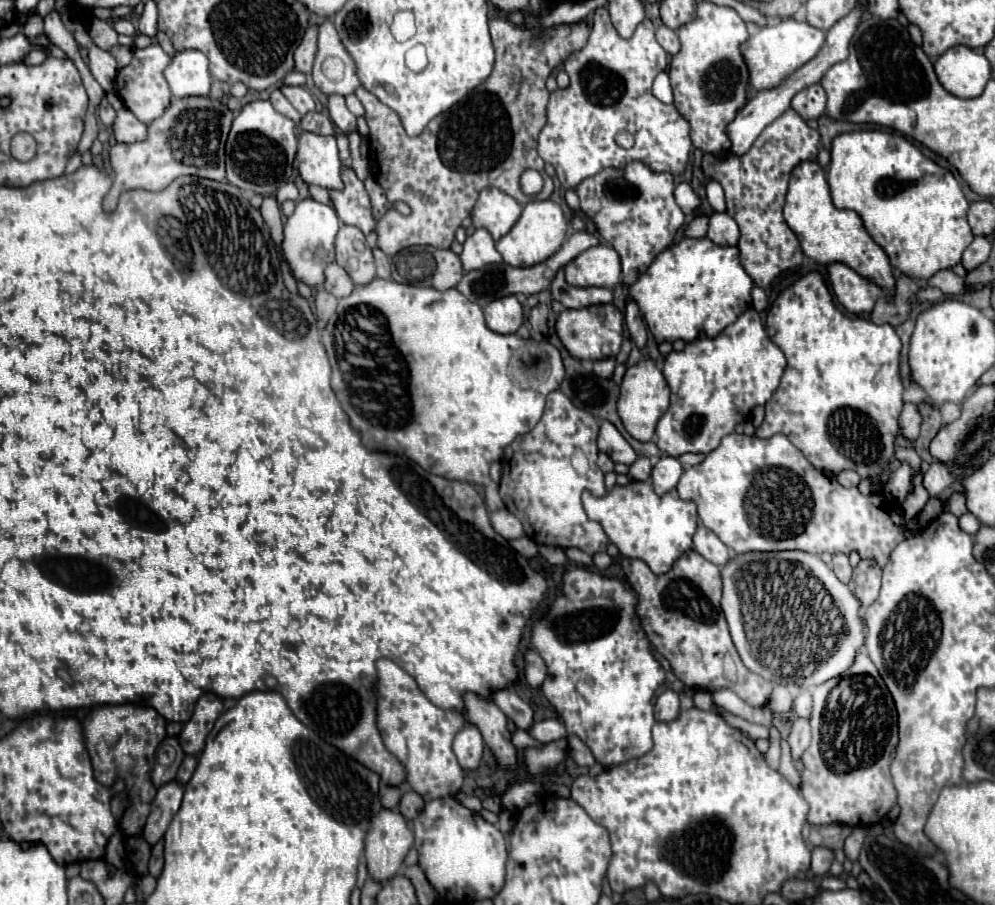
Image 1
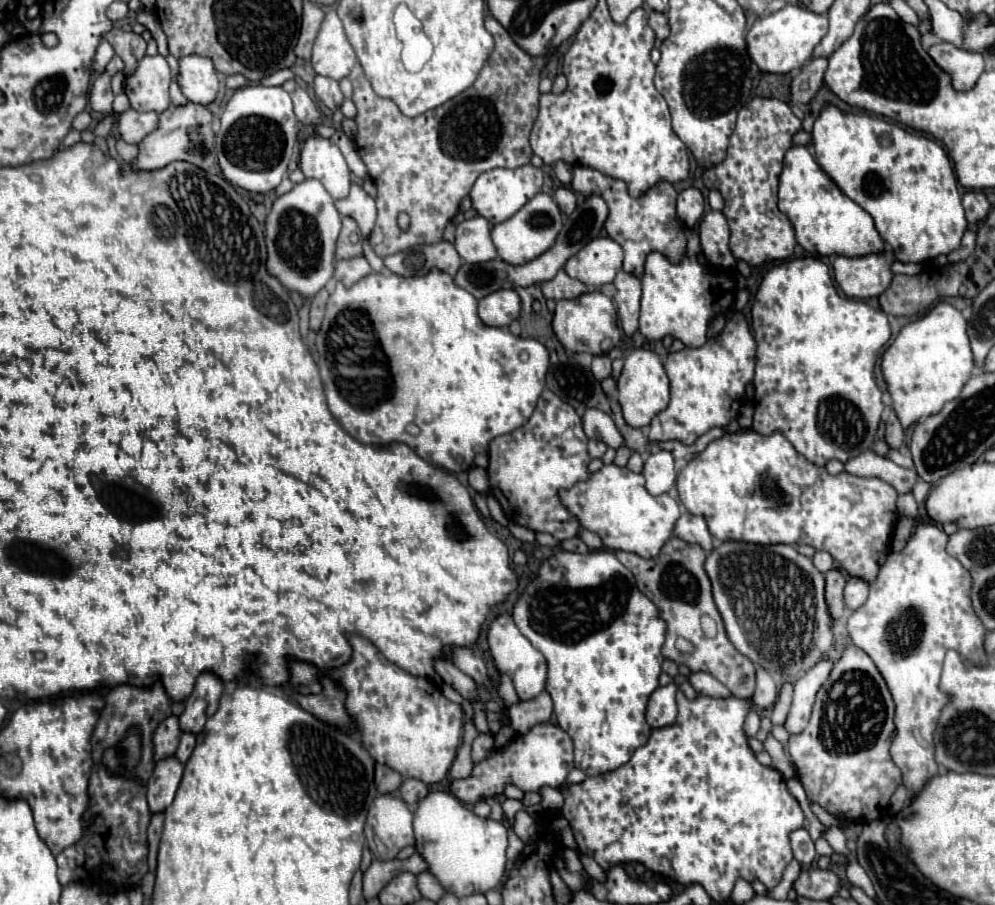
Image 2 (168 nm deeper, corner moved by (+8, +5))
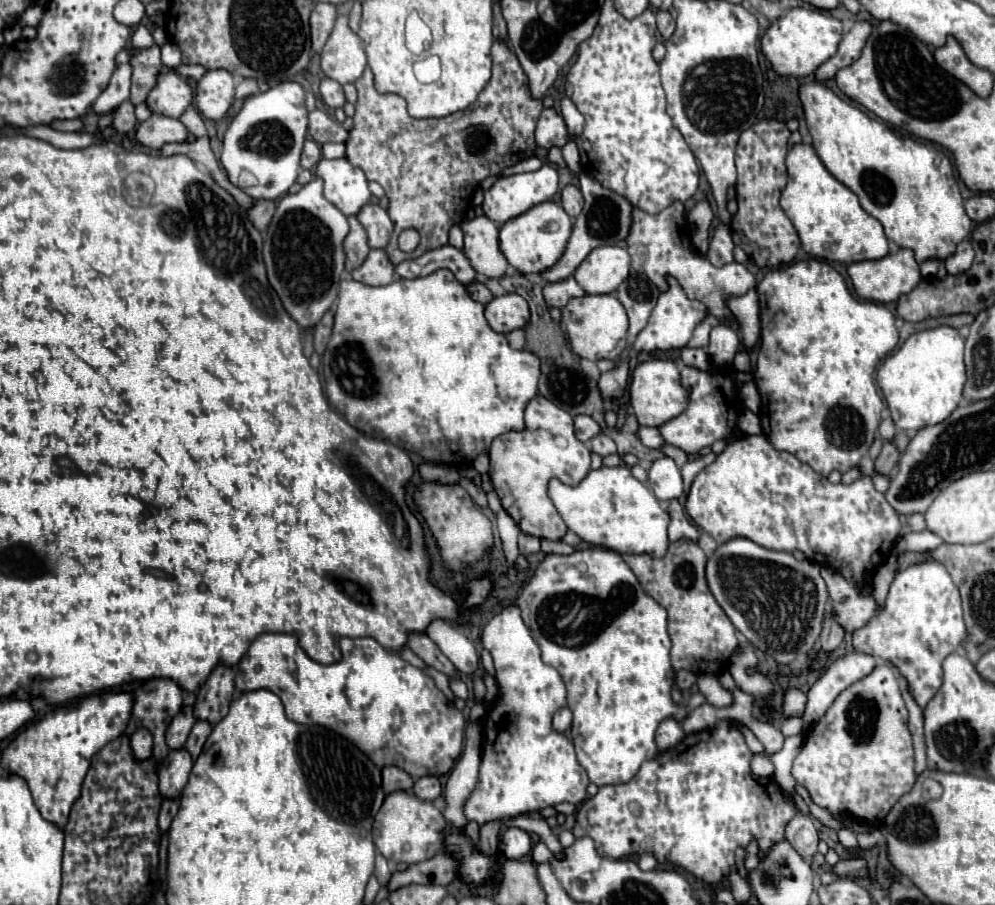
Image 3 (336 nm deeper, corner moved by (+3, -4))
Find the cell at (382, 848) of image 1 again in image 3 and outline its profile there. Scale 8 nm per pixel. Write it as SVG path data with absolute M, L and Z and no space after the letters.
M393 792L385 798L381 810L375 816L373 822L373 844L375 848L391 862L405 862L405 864L417 864L425 858L431 858L443 848L441 842L441 830L445 828L443 814L431 804L421 802L419 798L413 798L411 792Z

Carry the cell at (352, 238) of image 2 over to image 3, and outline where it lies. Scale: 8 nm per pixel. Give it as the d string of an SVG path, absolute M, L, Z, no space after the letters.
M349 216L349 224L351 224L351 232L345 238L345 254L347 254L347 262L345 268L347 272L355 270L357 266L361 266L361 262L367 258L369 254L369 246L367 246L367 234L365 228L357 222L355 216Z

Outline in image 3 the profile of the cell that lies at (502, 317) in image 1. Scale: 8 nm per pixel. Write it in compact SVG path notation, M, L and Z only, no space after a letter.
M505 294L493 298L485 306L485 318L493 330L499 334L509 334L517 328L525 328L529 322L529 306L519 294Z

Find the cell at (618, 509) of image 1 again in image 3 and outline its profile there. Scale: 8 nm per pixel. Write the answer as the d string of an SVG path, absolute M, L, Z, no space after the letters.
M623 464L617 468L601 466L599 470L591 470L579 486L567 486L559 480L551 480L549 498L567 528L587 544L603 546L619 554L649 554L653 558L663 558L669 548L669 512L661 508L655 494L633 478L631 470Z

